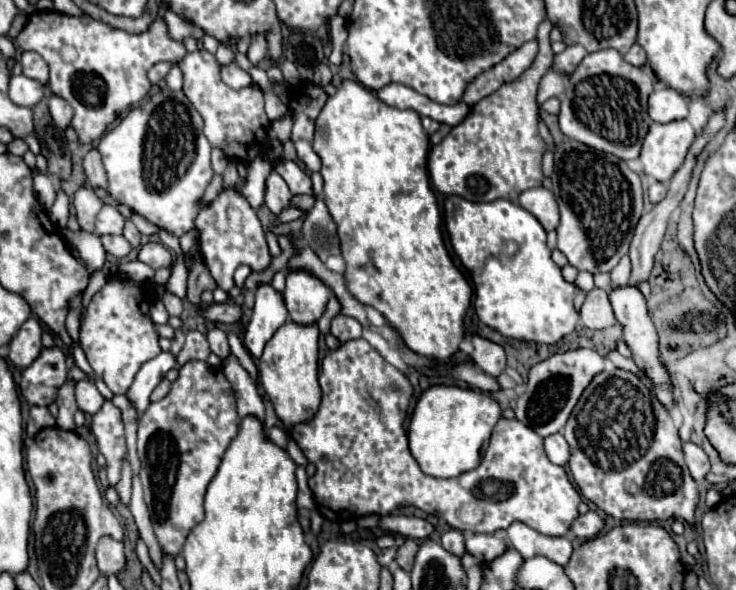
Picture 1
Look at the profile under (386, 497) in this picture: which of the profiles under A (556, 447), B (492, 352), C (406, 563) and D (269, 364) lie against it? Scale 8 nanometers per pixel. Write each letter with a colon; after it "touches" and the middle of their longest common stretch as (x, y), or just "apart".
A: touches (548, 456)
B: apart
C: apart
D: touches (320, 398)

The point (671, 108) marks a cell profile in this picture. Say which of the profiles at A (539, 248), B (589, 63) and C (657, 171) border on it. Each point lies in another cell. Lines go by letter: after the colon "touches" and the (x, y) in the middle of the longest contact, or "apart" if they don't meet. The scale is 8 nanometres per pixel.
A: apart
B: touches (647, 105)
C: touches (668, 121)

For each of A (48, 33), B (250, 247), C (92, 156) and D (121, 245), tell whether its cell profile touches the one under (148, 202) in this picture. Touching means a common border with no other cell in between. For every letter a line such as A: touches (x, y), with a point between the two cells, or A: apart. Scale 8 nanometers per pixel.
A: touches (121, 117)
B: touches (196, 217)
C: touches (103, 166)
D: apart

